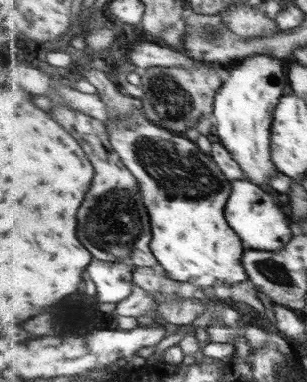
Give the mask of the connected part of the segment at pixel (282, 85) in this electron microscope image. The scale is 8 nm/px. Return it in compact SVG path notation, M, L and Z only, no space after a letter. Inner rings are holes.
M256 54L245 57L228 67L225 74L223 87L215 97L215 113L212 116L213 125L213 138L218 138L220 141L231 151L232 157L240 163L247 179L262 186L270 193L274 193L272 188L268 185L270 177L279 176L279 169L272 161L271 154L271 135L272 124L275 119L275 109L284 97L284 89L289 87L288 72L285 72L286 67L282 67L282 60L280 58Z

